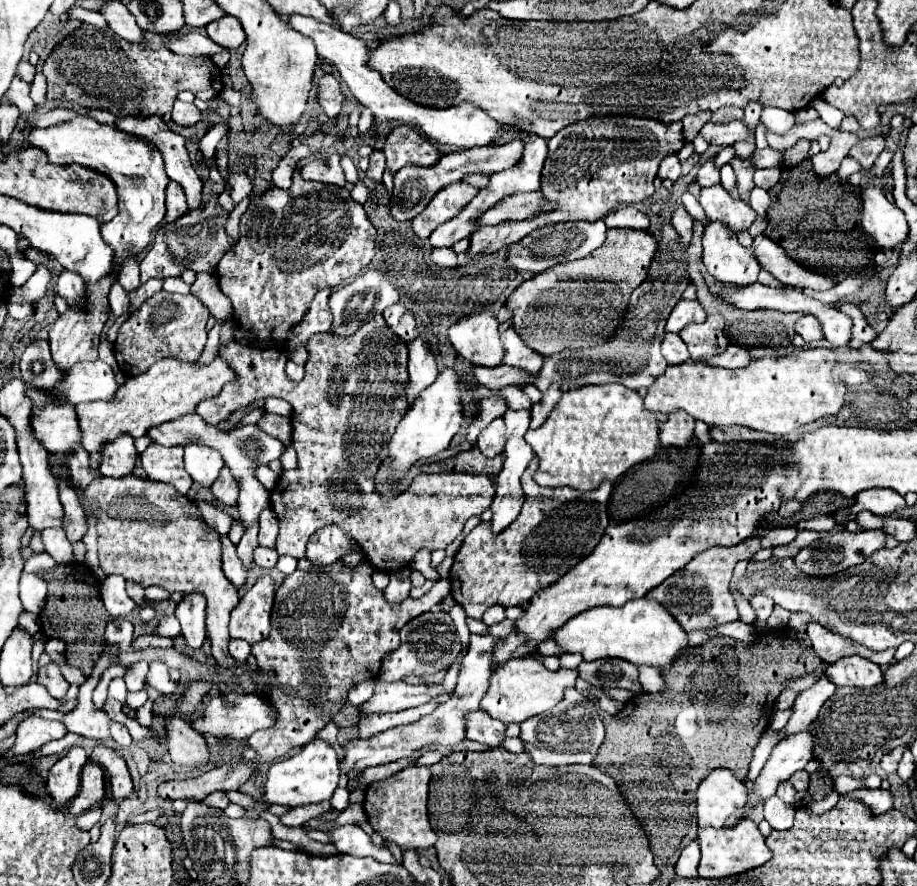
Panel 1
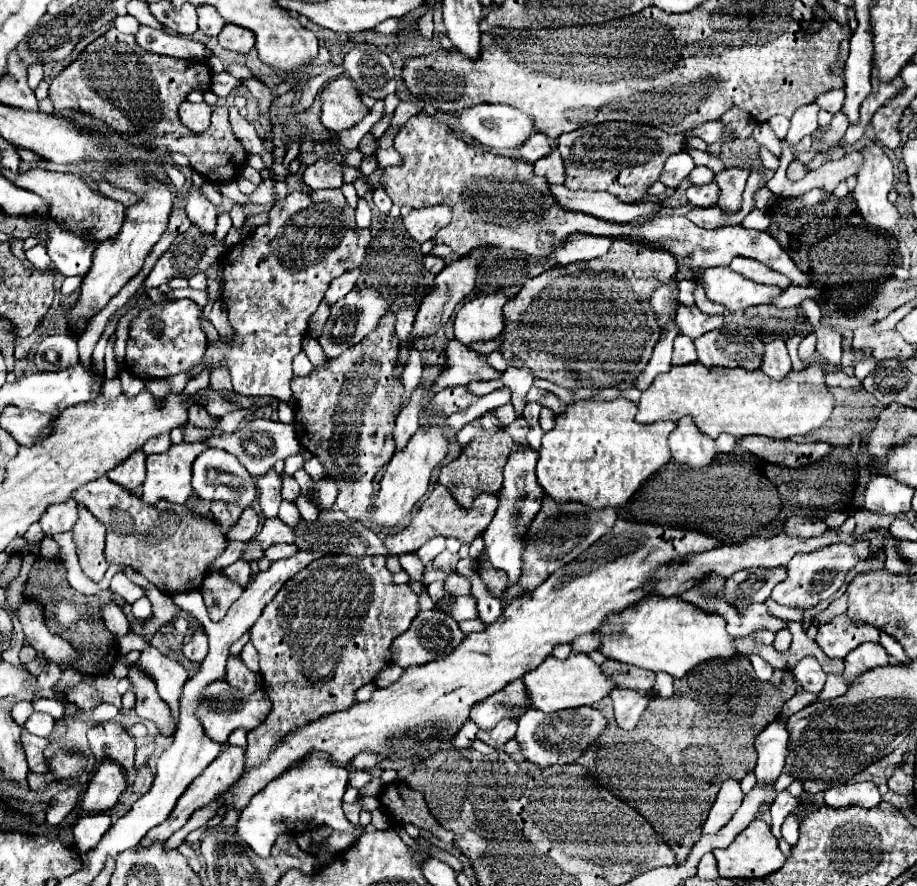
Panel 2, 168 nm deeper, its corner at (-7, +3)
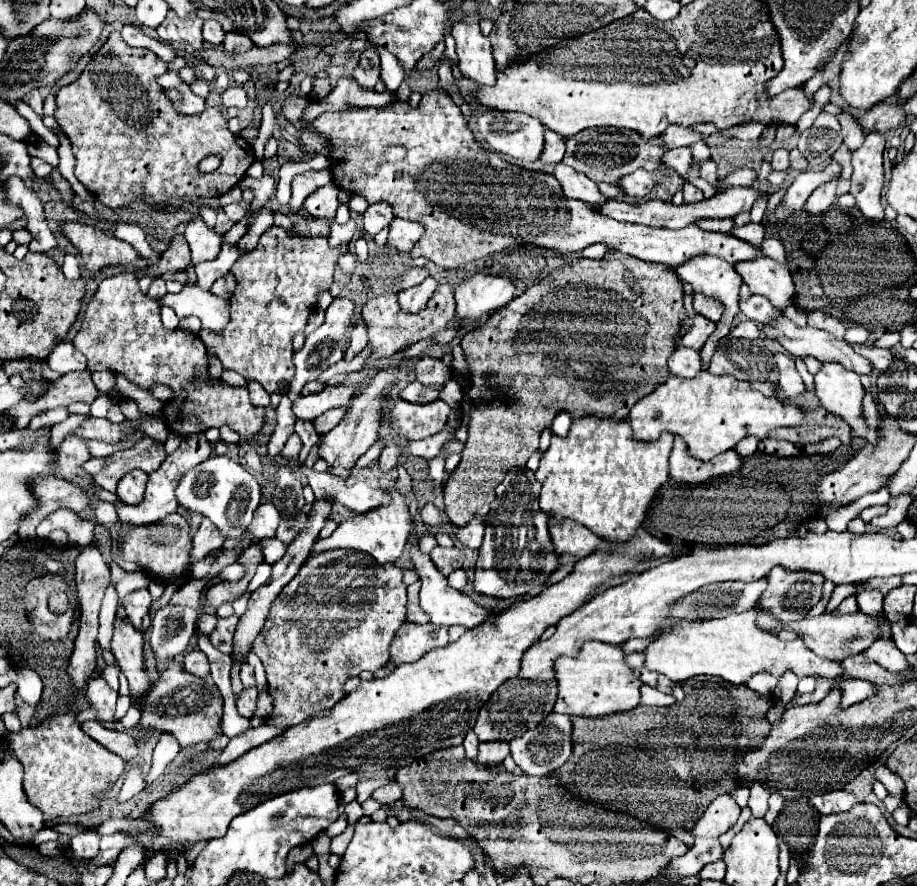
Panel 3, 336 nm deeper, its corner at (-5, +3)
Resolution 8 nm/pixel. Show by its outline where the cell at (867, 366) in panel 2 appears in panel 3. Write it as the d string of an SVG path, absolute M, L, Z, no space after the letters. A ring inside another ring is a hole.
M858 345L856 351L872 363L874 371L884 371L892 363L892 355L890 355L888 349L874 349L874 347L868 347L868 345Z

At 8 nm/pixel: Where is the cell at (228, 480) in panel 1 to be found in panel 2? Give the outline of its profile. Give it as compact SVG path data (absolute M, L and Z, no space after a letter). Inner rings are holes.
M214 501L210 511L212 511L212 513L210 513L212 521L214 521L216 525L220 525L222 535L226 535L226 533L234 527L234 523L238 523L238 517L240 517L240 513L242 513L242 507L234 505L234 503L222 503L222 501L216 503L216 501Z

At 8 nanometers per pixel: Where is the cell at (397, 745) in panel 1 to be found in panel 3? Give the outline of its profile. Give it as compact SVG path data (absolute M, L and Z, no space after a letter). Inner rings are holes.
M470 731L470 733L466 735L466 739L464 739L464 749L466 749L466 755L468 755L472 761L476 761L476 755L478 755L478 739L476 739L474 731Z

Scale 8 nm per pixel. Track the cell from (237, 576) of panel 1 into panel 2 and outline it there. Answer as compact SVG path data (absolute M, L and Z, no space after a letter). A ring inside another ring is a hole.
M220 571L206 577L202 583L202 597L208 607L210 619L212 621L224 619L224 615L228 613L228 607L238 599L240 593L242 593L242 587L238 583L228 581Z

